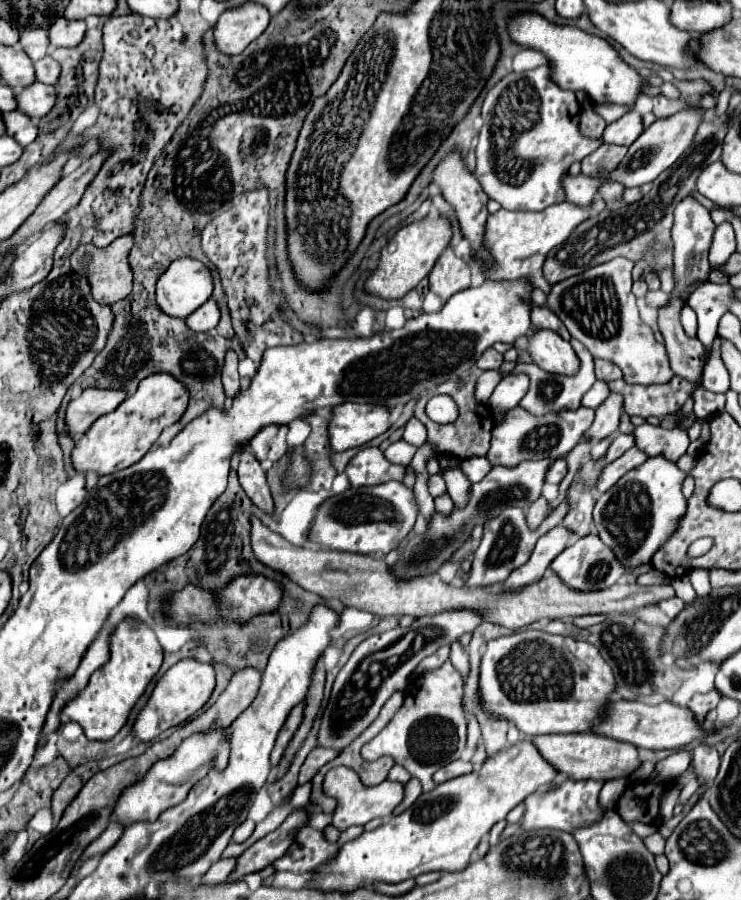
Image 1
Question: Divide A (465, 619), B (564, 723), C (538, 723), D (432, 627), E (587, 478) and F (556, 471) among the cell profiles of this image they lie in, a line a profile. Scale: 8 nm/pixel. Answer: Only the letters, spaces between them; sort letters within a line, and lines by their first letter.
A D
B C
E
F

